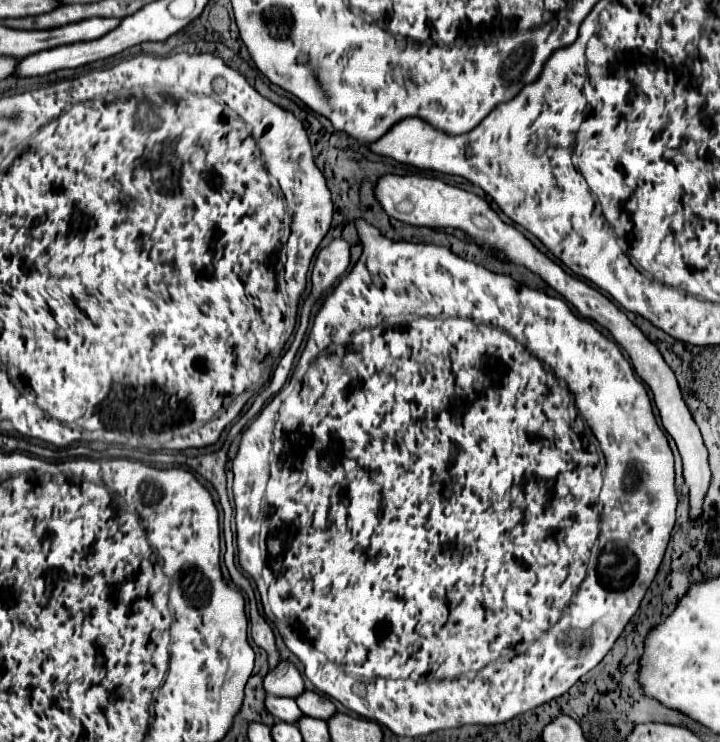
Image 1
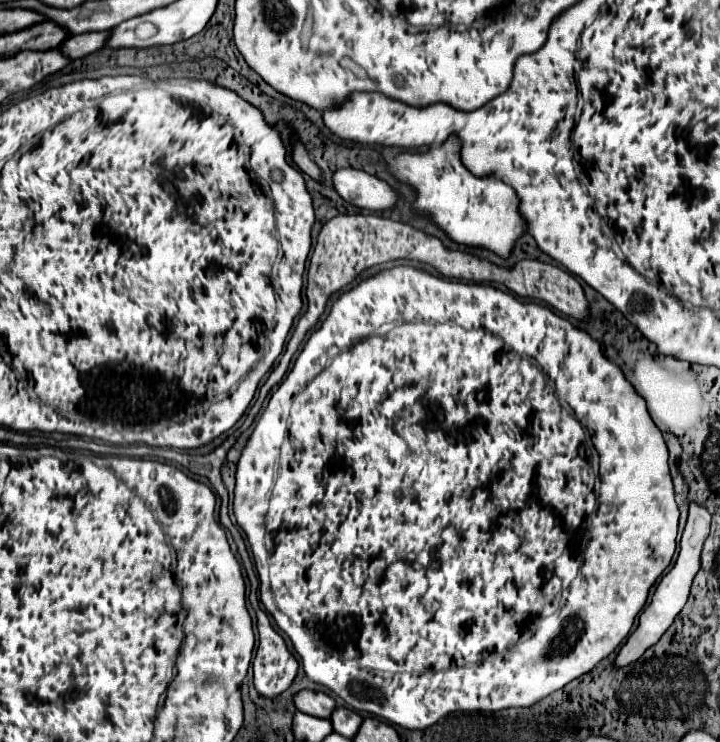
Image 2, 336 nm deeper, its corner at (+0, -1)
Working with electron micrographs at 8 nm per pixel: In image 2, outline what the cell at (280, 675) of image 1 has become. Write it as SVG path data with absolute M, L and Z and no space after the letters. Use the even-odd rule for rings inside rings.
M309 689L297 691L293 697L293 703L301 713L307 713L313 717L323 717L323 719L327 719L331 715L331 711L337 707L337 703L329 695L325 695L321 691L309 691Z

